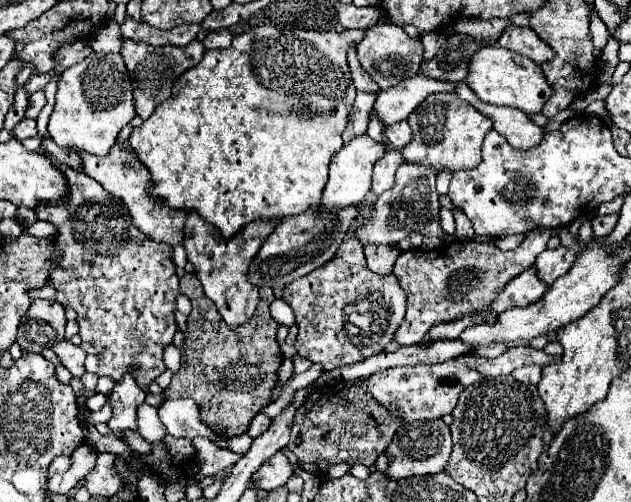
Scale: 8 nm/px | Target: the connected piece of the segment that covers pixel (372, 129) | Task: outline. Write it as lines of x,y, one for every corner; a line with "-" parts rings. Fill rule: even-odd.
369,116
369,130
367,130
367,134
369,134
373,140
383,142
383,128
385,128
385,124
379,122
377,116

